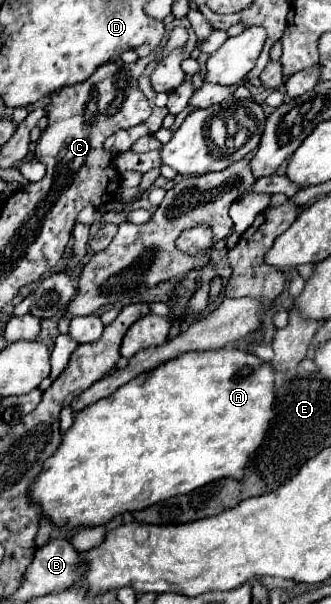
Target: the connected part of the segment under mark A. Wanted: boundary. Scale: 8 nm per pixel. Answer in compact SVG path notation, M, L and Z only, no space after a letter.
M217 349L217 351L201 351L201 353L185 353L183 357L177 357L175 361L159 365L159 369L153 369L151 373L145 373L143 377L135 377L135 381L129 381L127 385L119 387L111 397L105 397L103 401L97 401L95 405L89 405L87 409L79 411L75 415L75 421L67 433L63 433L61 445L45 461L43 471L31 485L31 499L41 505L43 515L47 515L55 525L69 525L69 527L85 527L85 525L103 525L109 519L113 519L119 513L127 511L139 511L149 505L155 505L159 501L165 501L175 495L191 493L197 487L203 487L217 479L239 479L243 477L243 471L247 467L249 457L259 449L259 445L265 439L265 431L269 429L271 421L275 419L275 383L273 383L273 367L271 363L265 363L253 353L245 353L241 349Z

